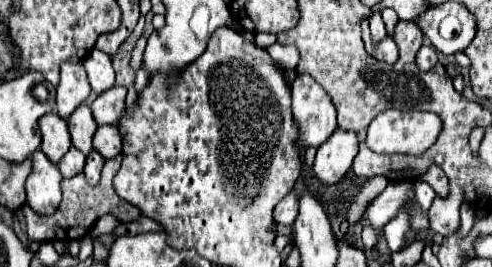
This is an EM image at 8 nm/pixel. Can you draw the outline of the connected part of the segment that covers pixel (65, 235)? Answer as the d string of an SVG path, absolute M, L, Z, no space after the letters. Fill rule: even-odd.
M116 155L114 159L108 159L104 163L104 169L102 169L102 179L96 187L90 187L86 183L86 177L80 173L80 175L74 175L70 179L64 179L62 181L62 193L64 193L64 199L58 207L58 211L54 215L38 215L34 213L28 205L22 207L24 211L24 219L26 219L26 235L30 241L38 241L38 243L44 243L44 241L74 241L72 237L80 237L80 235L86 235L92 225L96 223L96 219L100 219L102 215L110 213L114 215L120 223L132 223L140 217L140 211L132 205L128 205L126 201L118 199L118 195L114 193L114 187L112 187L112 179L118 171L122 163L122 155Z

